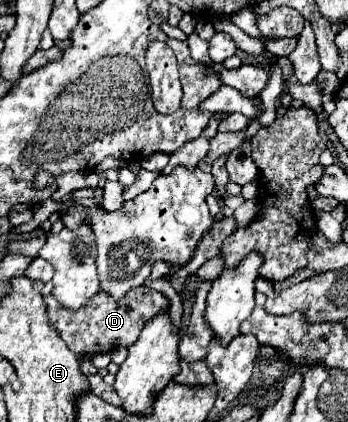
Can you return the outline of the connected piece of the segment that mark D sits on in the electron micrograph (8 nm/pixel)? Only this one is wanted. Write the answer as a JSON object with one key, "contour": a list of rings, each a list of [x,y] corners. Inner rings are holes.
{"contour":[[[146,285],[132,289],[122,301],[110,301],[110,297],[106,293],[98,293],[88,305],[84,305],[78,311],[58,305],[58,301],[54,301],[52,295],[46,295],[44,303],[46,303],[50,323],[56,327],[60,337],[66,341],[70,351],[76,355],[94,355],[94,353],[114,351],[118,347],[130,347],[140,337],[144,323],[150,317],[154,317],[154,313],[158,313],[158,309],[166,309],[170,305],[162,293],[158,293]]]}

